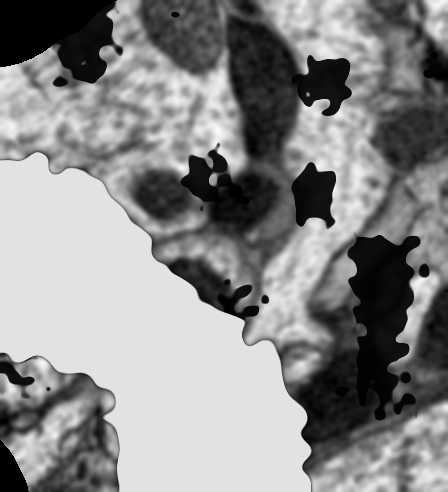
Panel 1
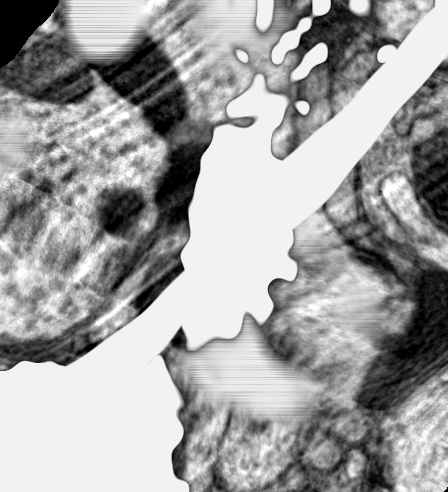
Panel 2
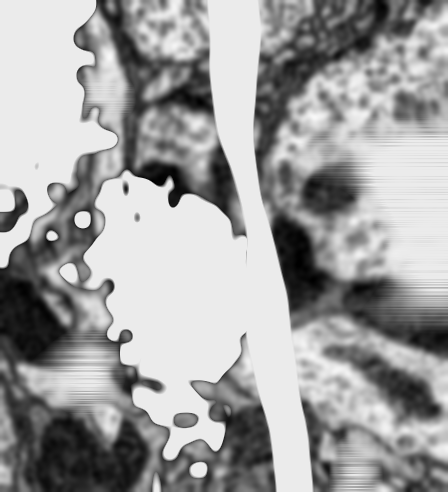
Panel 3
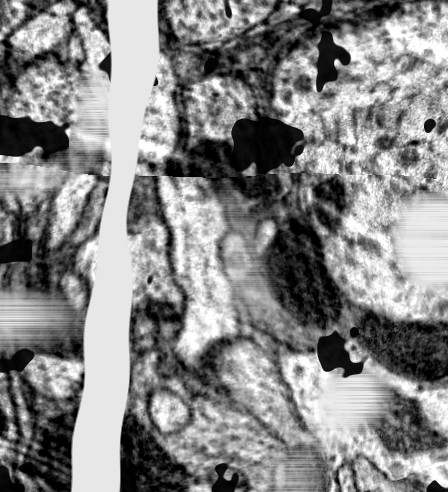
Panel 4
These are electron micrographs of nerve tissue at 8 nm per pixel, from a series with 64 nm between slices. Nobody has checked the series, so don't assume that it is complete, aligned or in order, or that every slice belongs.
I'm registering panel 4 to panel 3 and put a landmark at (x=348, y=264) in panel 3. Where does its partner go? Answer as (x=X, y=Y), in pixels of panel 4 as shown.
(x=354, y=285)

